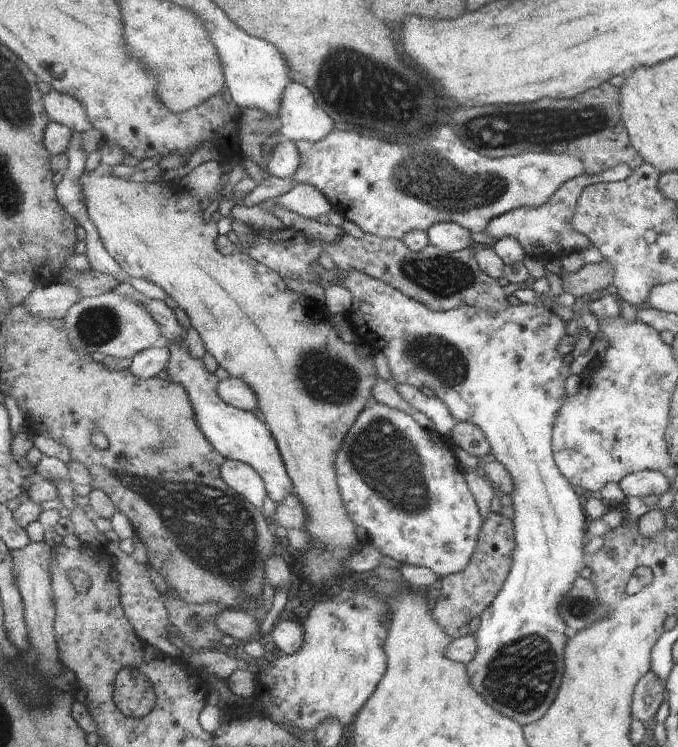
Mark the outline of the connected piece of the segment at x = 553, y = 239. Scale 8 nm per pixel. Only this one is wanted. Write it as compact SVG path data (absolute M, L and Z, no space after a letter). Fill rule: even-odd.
M617 164L595 175L587 175L584 173L583 175L563 182L543 205L539 207L518 207L504 213L495 220L491 220L483 233L494 240L504 236L511 236L511 238L515 239L521 245L524 255L539 257L545 254L545 252L549 252L549 254L553 254L555 257L561 257L570 253L579 254L590 245L585 236L571 231L568 228L568 220L572 216L579 194L588 185L623 181L632 172L633 170L629 169L627 165Z

